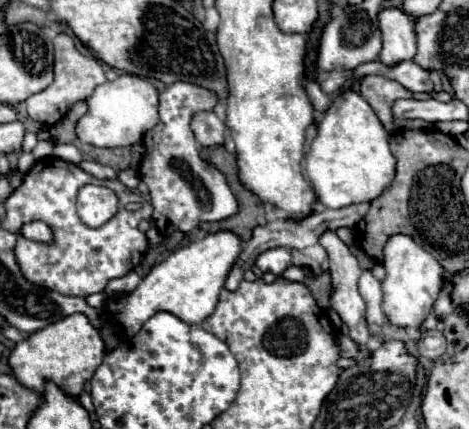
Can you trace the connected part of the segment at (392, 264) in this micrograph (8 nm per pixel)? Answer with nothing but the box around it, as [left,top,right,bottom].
[381,234,443,328]

